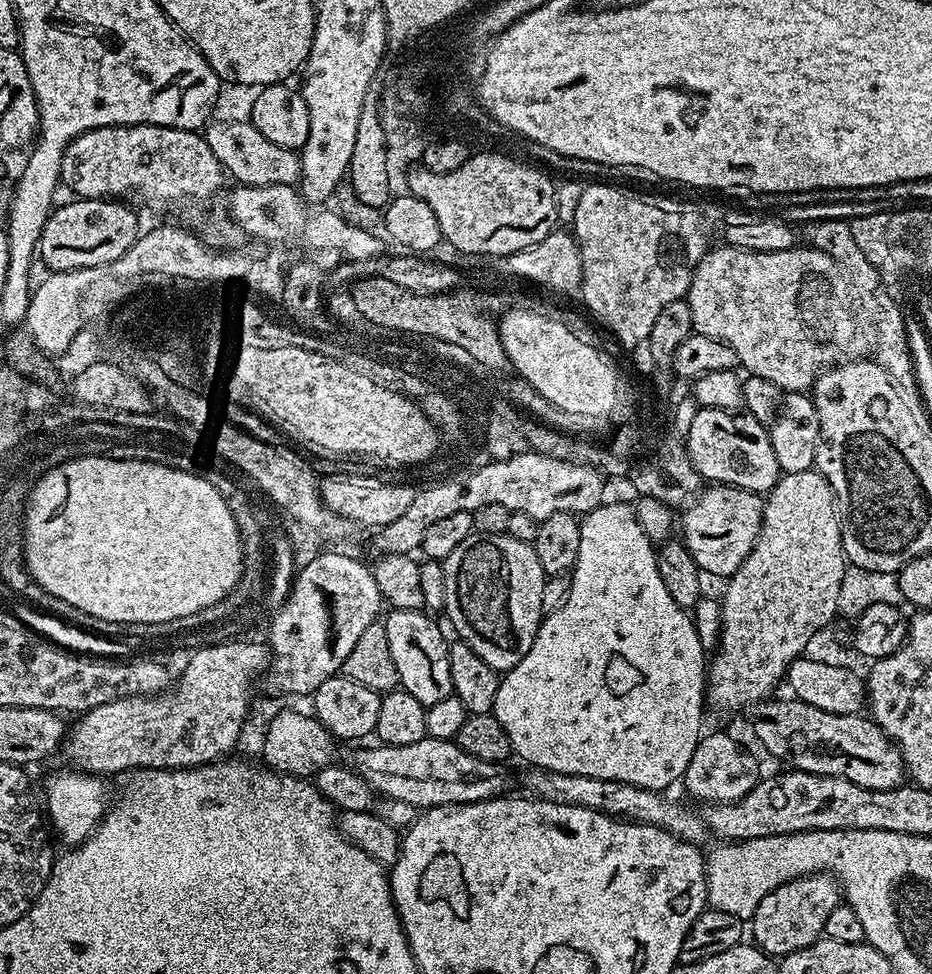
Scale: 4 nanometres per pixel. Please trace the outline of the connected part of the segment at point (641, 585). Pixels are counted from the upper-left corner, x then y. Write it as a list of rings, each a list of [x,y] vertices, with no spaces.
[[[604,502],[599,507],[592,509],[580,520],[580,541],[578,542],[578,558],[576,566],[572,569],[570,575],[572,585],[570,586],[570,594],[566,598],[566,602],[562,602],[562,606],[558,606],[558,610],[547,613],[540,622],[540,629],[534,638],[534,642],[530,646],[530,650],[526,650],[526,654],[522,658],[522,662],[518,662],[518,666],[514,666],[510,671],[503,673],[498,686],[498,694],[494,698],[494,706],[492,707],[492,715],[498,718],[498,722],[502,722],[502,730],[506,730],[506,738],[510,738],[510,746],[513,753],[518,757],[521,756],[525,761],[525,765],[533,768],[544,768],[546,770],[554,770],[558,774],[582,774],[586,778],[602,778],[603,780],[613,780],[614,782],[626,782],[633,784],[639,788],[651,788],[653,790],[668,790],[672,783],[679,781],[683,777],[686,766],[690,766],[690,758],[694,754],[694,750],[698,746],[702,729],[700,723],[704,720],[704,708],[706,709],[706,656],[704,660],[704,644],[700,641],[700,632],[692,625],[692,620],[687,611],[678,606],[678,602],[674,602],[674,598],[670,598],[669,592],[666,591],[666,585],[662,582],[662,574],[658,574],[658,562],[656,561],[657,549],[654,547],[654,541],[648,537],[646,530],[642,530],[640,519],[636,517],[636,509],[631,503],[619,502],[609,504]]]

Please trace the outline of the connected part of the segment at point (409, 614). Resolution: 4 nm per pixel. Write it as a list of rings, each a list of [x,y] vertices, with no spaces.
[[[392,610],[383,617],[386,638],[390,638],[390,655],[394,657],[394,666],[398,670],[399,687],[414,694],[418,702],[426,706],[438,706],[452,695],[450,682],[449,641],[444,640],[440,628],[427,611]]]

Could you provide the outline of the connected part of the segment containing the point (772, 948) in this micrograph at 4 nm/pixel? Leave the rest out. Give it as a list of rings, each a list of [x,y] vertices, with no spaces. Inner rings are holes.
[[[827,874],[803,876],[786,882],[758,902],[758,910],[750,921],[750,936],[755,947],[773,958],[783,958],[791,952],[810,946],[824,936],[826,917],[834,906],[842,903],[840,885]],[[756,939],[756,940],[755,940]]]

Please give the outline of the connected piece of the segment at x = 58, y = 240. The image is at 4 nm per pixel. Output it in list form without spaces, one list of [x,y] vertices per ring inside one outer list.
[[[72,198],[69,204],[55,209],[40,236],[39,257],[53,272],[106,264],[120,258],[140,235],[135,214],[118,200]]]

